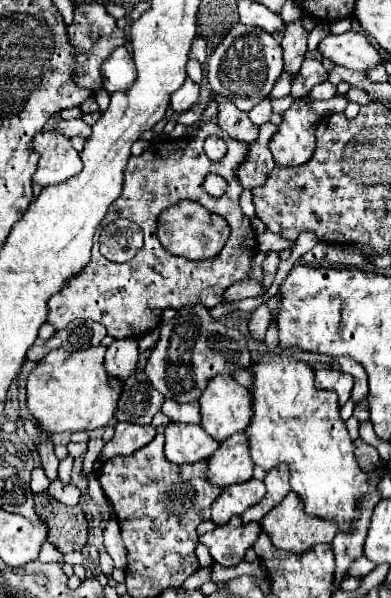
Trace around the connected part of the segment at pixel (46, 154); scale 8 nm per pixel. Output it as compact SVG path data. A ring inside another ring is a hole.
M57 129L41 131L33 139L33 149L41 155L39 167L33 175L33 181L41 187L63 183L81 171L79 153L73 149L69 137Z

